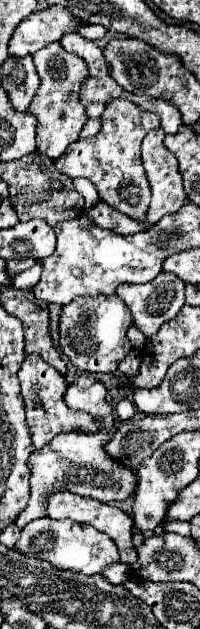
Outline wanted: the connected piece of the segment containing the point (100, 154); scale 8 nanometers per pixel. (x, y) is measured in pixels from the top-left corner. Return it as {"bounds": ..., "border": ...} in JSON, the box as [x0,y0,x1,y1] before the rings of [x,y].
{"bounds":[55,98,159,220],"border":[[[113,98],[107,102],[101,116],[101,130],[89,140],[77,140],[69,144],[67,152],[55,160],[55,168],[69,176],[83,176],[95,184],[99,196],[115,210],[141,220],[149,208],[149,182],[141,160],[141,140],[145,134],[159,126],[159,116],[139,108],[127,98]]]}

